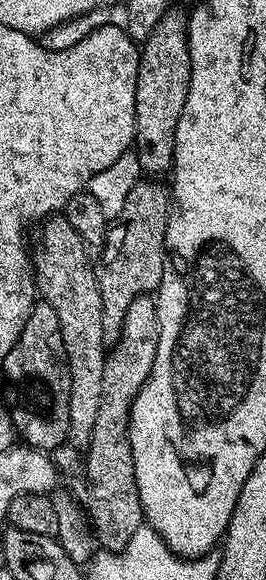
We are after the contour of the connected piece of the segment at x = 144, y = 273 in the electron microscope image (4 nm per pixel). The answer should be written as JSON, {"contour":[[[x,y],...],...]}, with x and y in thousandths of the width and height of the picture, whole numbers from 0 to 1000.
{"contour":[[[523,314],[496,321],[492,333],[466,347],[462,360],[436,378],[425,391],[402,398],[398,417],[376,429],[376,440],[361,448],[361,467],[368,472],[368,491],[376,493],[376,514],[391,534],[391,576],[402,588],[429,590],[444,584],[444,572],[466,555],[466,541],[481,541],[481,528],[519,510],[590,505],[594,495],[609,491],[609,474],[632,460],[624,440],[624,384],[639,381],[647,364],[647,338],[586,317],[545,317]]]}

